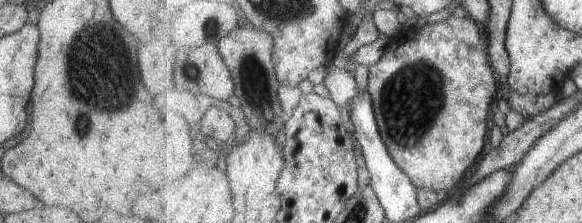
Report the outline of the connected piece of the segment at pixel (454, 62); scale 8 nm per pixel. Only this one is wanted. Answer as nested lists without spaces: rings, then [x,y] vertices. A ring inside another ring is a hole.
[[[453,16],[440,23],[426,24],[417,32],[415,38],[413,38],[413,34],[405,36],[402,33],[395,36],[390,42],[385,56],[375,66],[369,68],[370,76],[367,90],[373,95],[383,138],[389,145],[391,154],[397,161],[397,164],[409,174],[419,189],[431,189],[432,191],[443,193],[453,192],[457,185],[461,184],[459,182],[467,176],[467,172],[482,158],[481,154],[483,154],[483,150],[487,146],[487,138],[489,138],[489,114],[492,114],[491,106],[493,106],[497,88],[500,88],[500,86],[497,86],[497,72],[493,70],[493,64],[489,60],[487,44],[489,44],[489,38],[483,36],[483,30],[475,22],[475,19],[472,17],[464,19]]]

